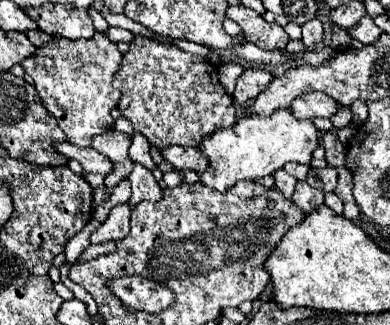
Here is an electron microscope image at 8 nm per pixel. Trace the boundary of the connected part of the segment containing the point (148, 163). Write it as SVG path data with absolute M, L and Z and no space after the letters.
M134 132L134 134L132 134L130 158L132 158L132 162L140 162L142 166L146 166L148 170L154 168L154 162L152 162L152 158L150 158L150 144L148 144L146 136L140 134L140 132Z

